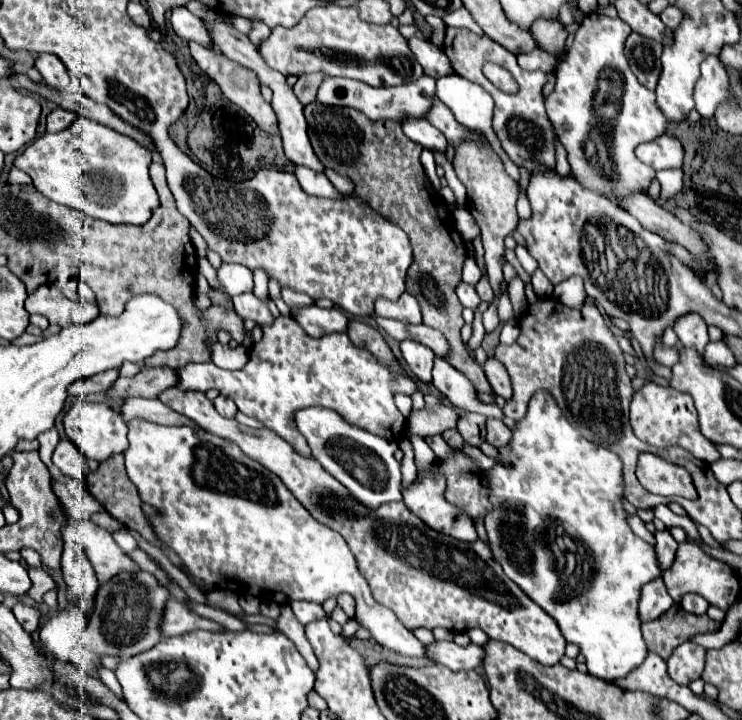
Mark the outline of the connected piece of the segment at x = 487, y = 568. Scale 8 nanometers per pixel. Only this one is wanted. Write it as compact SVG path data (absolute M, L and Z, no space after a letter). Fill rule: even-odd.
M168 388L158 398L178 414L194 420L200 428L238 444L246 456L274 472L318 522L330 526L346 540L376 602L390 608L408 630L442 626L450 632L466 632L470 626L482 628L492 640L512 644L542 664L558 664L564 656L566 640L554 618L548 612L544 614L532 598L506 578L502 566L482 540L460 542L434 532L404 502L390 502L376 510L360 506L314 458L296 454L286 440L268 428L248 428L234 418L216 414L214 404L204 392Z

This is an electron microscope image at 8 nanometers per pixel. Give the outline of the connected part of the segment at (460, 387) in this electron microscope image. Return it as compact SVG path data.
M436 358L434 360L434 380L432 384L456 406L462 408L466 412L478 412L486 418L502 419L504 413L495 403L482 404L480 400L476 400L476 390L472 386L472 382L468 382L468 378L458 372L452 364L448 364L444 358Z

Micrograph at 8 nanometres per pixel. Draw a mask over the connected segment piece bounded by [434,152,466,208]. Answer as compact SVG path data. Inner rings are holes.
M434 152L434 156L436 156L436 162L438 162L438 164L442 164L442 168L444 168L444 174L446 174L448 186L452 188L452 192L454 192L454 196L456 196L456 206L458 206L458 208L464 208L464 206L466 206L466 188L464 188L464 184L456 178L454 168L448 164L446 156L436 154L436 152Z

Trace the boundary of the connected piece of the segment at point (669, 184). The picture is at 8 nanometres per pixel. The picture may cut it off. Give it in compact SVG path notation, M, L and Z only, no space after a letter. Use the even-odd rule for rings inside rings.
M681 168L658 171L656 172L656 177L661 185L660 195L662 198L670 200L683 187L684 173Z

